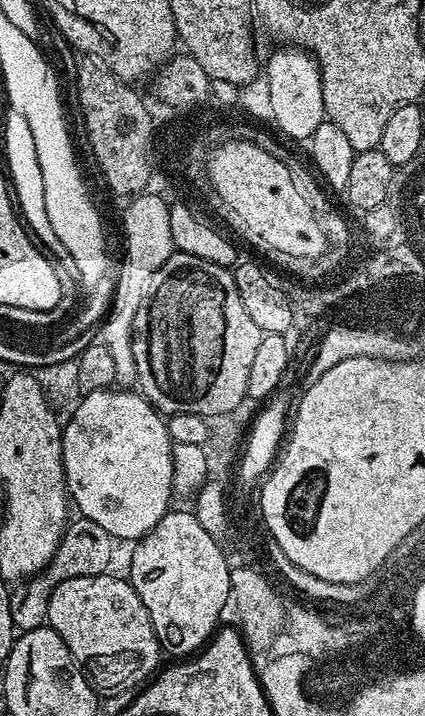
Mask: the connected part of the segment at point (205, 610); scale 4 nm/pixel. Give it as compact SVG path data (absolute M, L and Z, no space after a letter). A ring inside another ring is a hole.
M175 510L165 512L163 518L160 519L141 540L135 541L133 548L136 549L132 552L132 561L128 564L128 573L126 573L126 576L134 586L138 598L142 598L142 606L146 606L146 610L150 614L150 623L153 624L153 630L159 640L159 647L163 649L165 653L168 651L170 655L176 656L172 658L188 658L193 654L199 653L201 649L207 645L213 633L217 631L218 625L221 623L223 617L223 607L228 603L230 582L234 577L234 572L228 569L228 560L226 558L228 556L226 552L220 548L215 540L210 538L206 530L202 528L201 523L198 522L198 518L188 510L186 510L186 512L175 512Z

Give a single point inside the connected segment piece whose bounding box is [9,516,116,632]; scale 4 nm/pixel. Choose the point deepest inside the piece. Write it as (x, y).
(86, 549)

